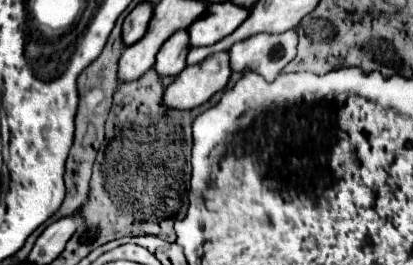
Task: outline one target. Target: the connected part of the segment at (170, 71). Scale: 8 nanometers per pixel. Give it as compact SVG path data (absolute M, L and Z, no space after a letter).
M176 31L156 55L156 65L154 65L156 73L160 77L166 77L166 75L176 77L186 67L188 51L190 51L188 31Z

